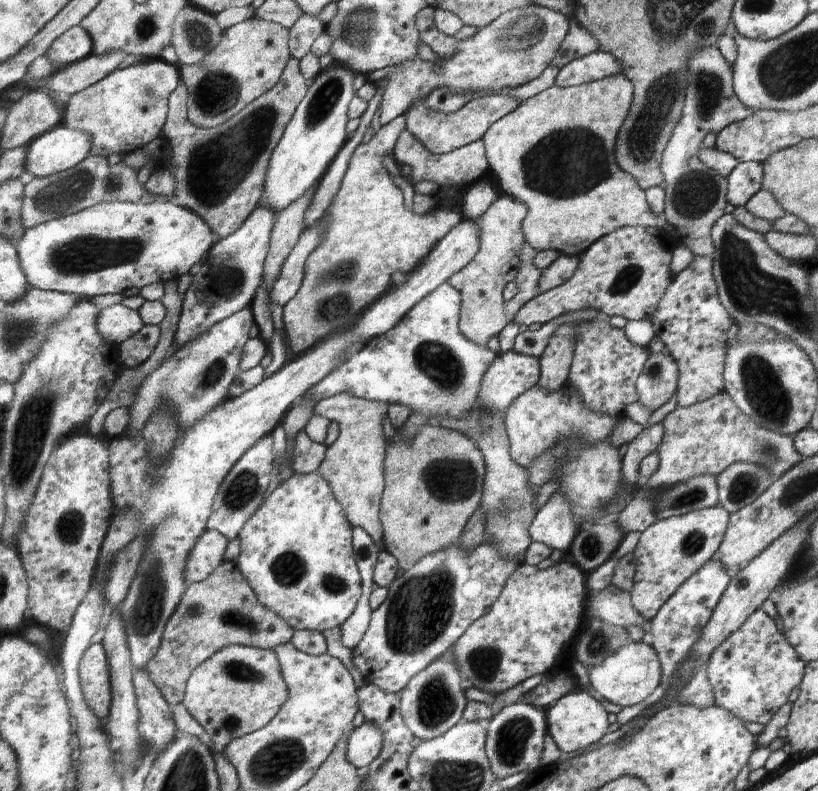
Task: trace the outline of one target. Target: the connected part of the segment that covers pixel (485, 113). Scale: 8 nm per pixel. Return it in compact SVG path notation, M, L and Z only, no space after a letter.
M508 93L480 96L480 98L470 99L460 110L446 113L446 116L444 116L440 112L434 112L432 108L428 108L424 104L425 100L422 99L420 102L412 104L412 108L405 114L406 124L408 132L435 155L448 154L448 152L481 140L490 130L492 124L502 119L503 116L510 115L522 104L520 100L514 100Z

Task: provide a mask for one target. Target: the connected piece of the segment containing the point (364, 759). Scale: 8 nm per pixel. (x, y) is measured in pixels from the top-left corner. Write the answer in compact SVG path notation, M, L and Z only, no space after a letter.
M364 721L348 737L347 759L361 772L376 760L383 748L383 736L376 724Z

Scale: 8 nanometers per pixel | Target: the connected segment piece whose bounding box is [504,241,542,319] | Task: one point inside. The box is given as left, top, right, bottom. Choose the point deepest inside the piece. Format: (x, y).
(527, 280)

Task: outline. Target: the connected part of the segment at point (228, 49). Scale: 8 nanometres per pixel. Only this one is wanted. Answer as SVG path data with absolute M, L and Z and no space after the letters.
M256 16L224 32L222 42L202 64L180 67L188 86L189 118L202 128L216 128L232 120L265 92L276 86L291 60L289 29Z

